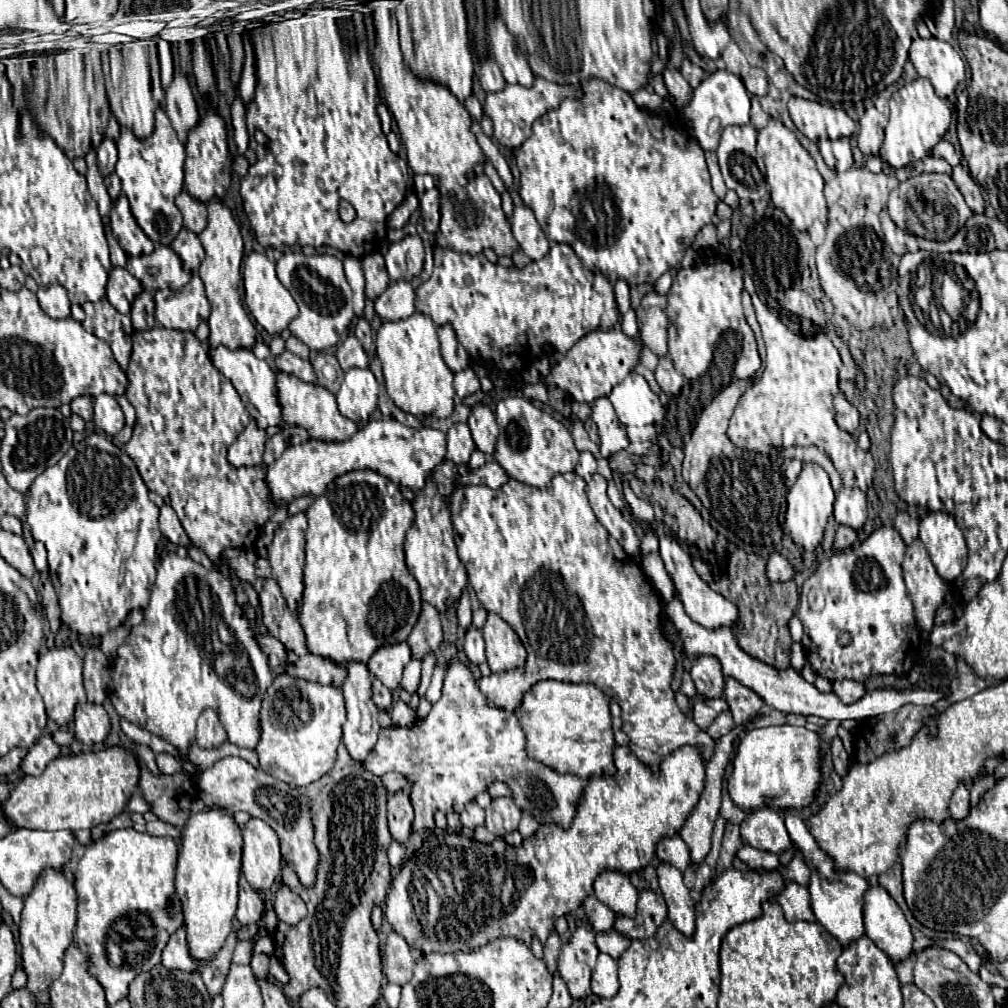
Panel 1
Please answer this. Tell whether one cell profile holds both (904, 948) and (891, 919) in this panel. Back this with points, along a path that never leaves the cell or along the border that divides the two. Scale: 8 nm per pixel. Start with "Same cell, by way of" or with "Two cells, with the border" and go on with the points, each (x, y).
Same cell, by way of (905, 941)

